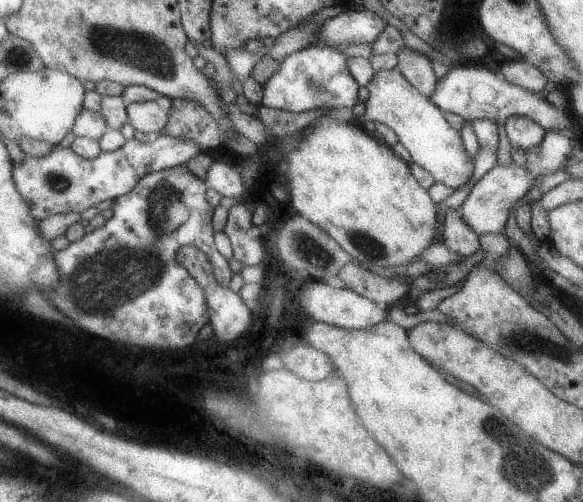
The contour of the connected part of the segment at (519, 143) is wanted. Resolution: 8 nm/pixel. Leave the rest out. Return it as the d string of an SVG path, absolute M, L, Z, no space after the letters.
M515 115L505 121L505 133L514 150L523 150L528 153L543 142L548 132L533 119Z

